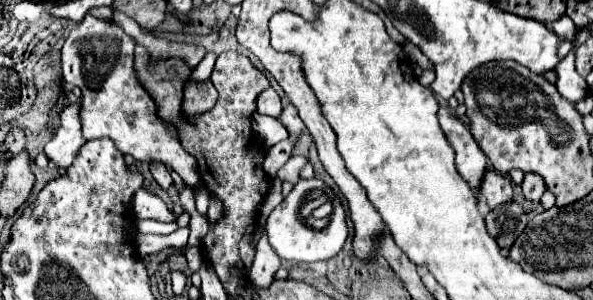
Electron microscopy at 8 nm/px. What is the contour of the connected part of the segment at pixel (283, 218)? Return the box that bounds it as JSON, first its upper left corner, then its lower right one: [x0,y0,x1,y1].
[265,178,347,264]

